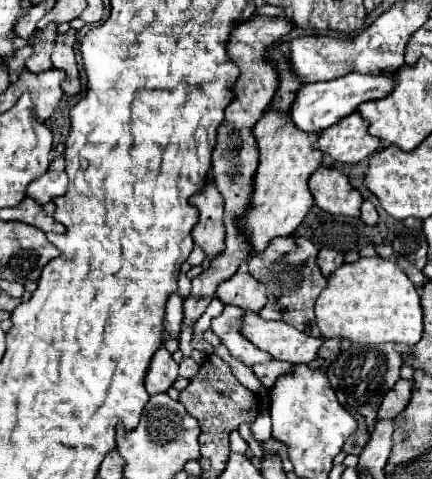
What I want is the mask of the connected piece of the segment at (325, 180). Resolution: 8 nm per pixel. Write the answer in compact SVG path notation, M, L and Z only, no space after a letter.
M319 166L309 178L309 190L321 210L329 214L359 216L363 196L351 186L349 178L343 172Z

